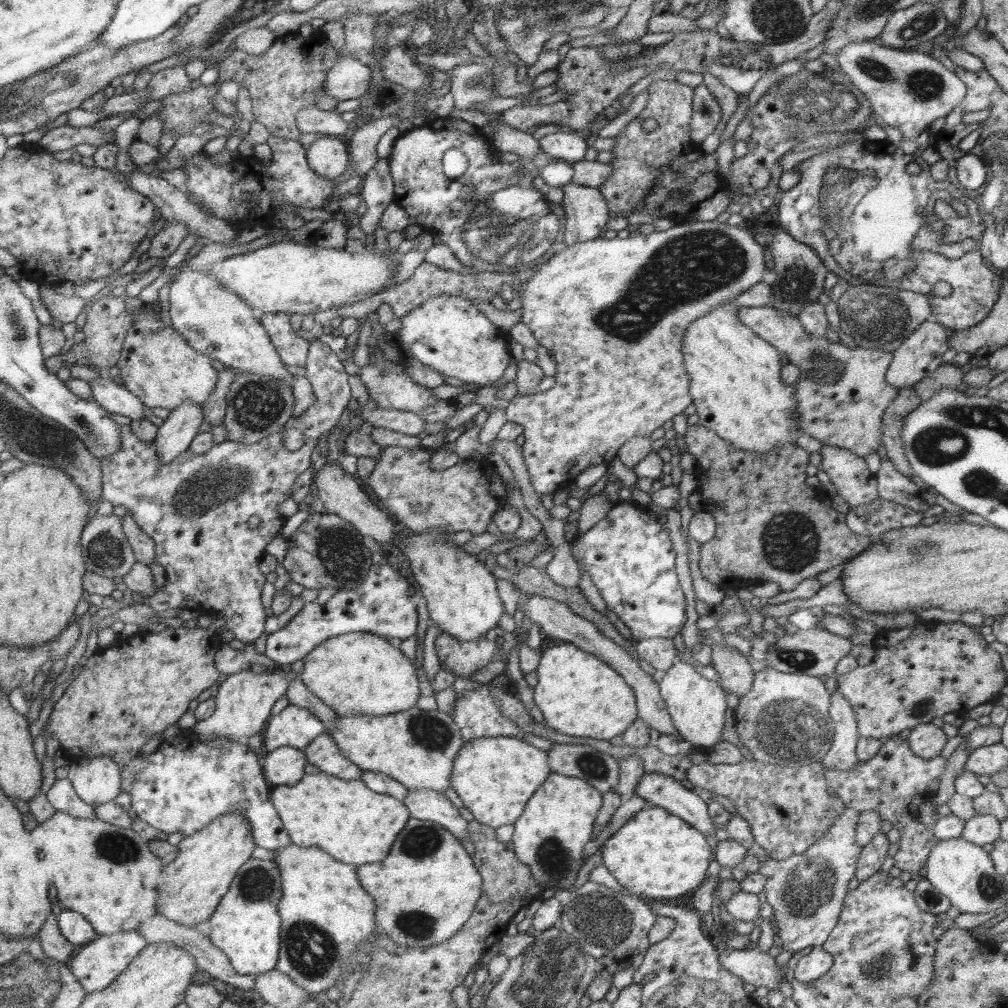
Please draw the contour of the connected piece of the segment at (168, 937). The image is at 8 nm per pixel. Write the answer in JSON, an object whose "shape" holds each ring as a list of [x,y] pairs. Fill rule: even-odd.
{"shape":[[[156,914],[152,918],[143,920],[137,928],[137,931],[146,939],[149,944],[162,944],[163,942],[170,942],[180,948],[184,948],[190,956],[195,958],[197,968],[200,972],[208,972],[211,974],[213,980],[226,982],[232,984],[236,988],[242,990],[254,989],[255,975],[254,974],[238,974],[234,968],[231,967],[230,959],[220,950],[216,948],[209,935],[203,928],[195,928],[178,924],[173,920],[168,920],[161,914]]]}

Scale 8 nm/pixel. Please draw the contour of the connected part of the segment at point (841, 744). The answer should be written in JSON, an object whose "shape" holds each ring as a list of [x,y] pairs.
{"shape":[[[839,692],[831,695],[829,715],[834,721],[835,733],[832,746],[821,759],[823,766],[831,770],[850,771],[858,758],[855,752],[858,736],[857,718],[852,706]]]}

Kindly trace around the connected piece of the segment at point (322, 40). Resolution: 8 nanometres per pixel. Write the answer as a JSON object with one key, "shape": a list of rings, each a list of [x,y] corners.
{"shape":[[[321,30],[308,37],[293,31],[276,37],[272,46],[264,54],[250,54],[243,50],[231,48],[229,55],[222,60],[209,62],[218,68],[217,84],[224,80],[234,80],[249,90],[254,120],[266,126],[271,136],[280,136],[298,140],[300,132],[296,126],[295,116],[302,108],[317,108],[334,111],[339,100],[325,93],[323,84],[327,70],[337,63],[339,53],[329,44]]]}

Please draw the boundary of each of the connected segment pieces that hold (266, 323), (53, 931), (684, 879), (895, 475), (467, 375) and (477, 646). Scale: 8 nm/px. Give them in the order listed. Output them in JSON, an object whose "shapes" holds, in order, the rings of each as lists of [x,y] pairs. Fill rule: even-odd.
{"shapes":[[[[265,312],[258,319],[266,329],[280,360],[288,366],[305,367],[310,341],[292,331],[289,317],[290,314],[285,312]]],[[[56,912],[50,915],[37,932],[42,952],[46,956],[59,960],[63,963],[70,963],[72,956],[77,951],[77,946],[73,945],[65,936],[62,936],[56,922]]],[[[650,806],[639,810],[602,845],[603,865],[624,888],[647,899],[673,901],[690,890],[694,892],[709,874],[706,871],[711,862],[712,848],[705,834],[662,807]]],[[[881,460],[881,466],[875,476],[879,497],[884,500],[896,502],[919,513],[936,504],[929,491],[918,487],[910,478],[898,472],[889,460]]],[[[451,295],[432,297],[422,305],[418,305],[418,308],[411,309],[410,312],[400,318],[400,321],[402,321],[402,326],[398,330],[400,342],[408,346],[408,350],[416,361],[430,366],[432,370],[436,370],[442,376],[452,376],[452,378],[458,378],[458,380],[463,380],[465,383],[472,382],[486,384],[487,386],[502,378],[504,370],[506,370],[511,360],[510,352],[506,348],[510,339],[509,333],[496,327],[478,310],[476,305],[468,299],[464,299],[464,297]]],[[[501,627],[492,628],[480,640],[462,642],[444,633],[436,638],[436,654],[440,660],[441,669],[452,671],[455,676],[469,678],[473,672],[484,668],[498,653],[504,657],[516,647],[514,633],[505,632]],[[498,638],[503,638],[502,650],[496,644]]]]}

